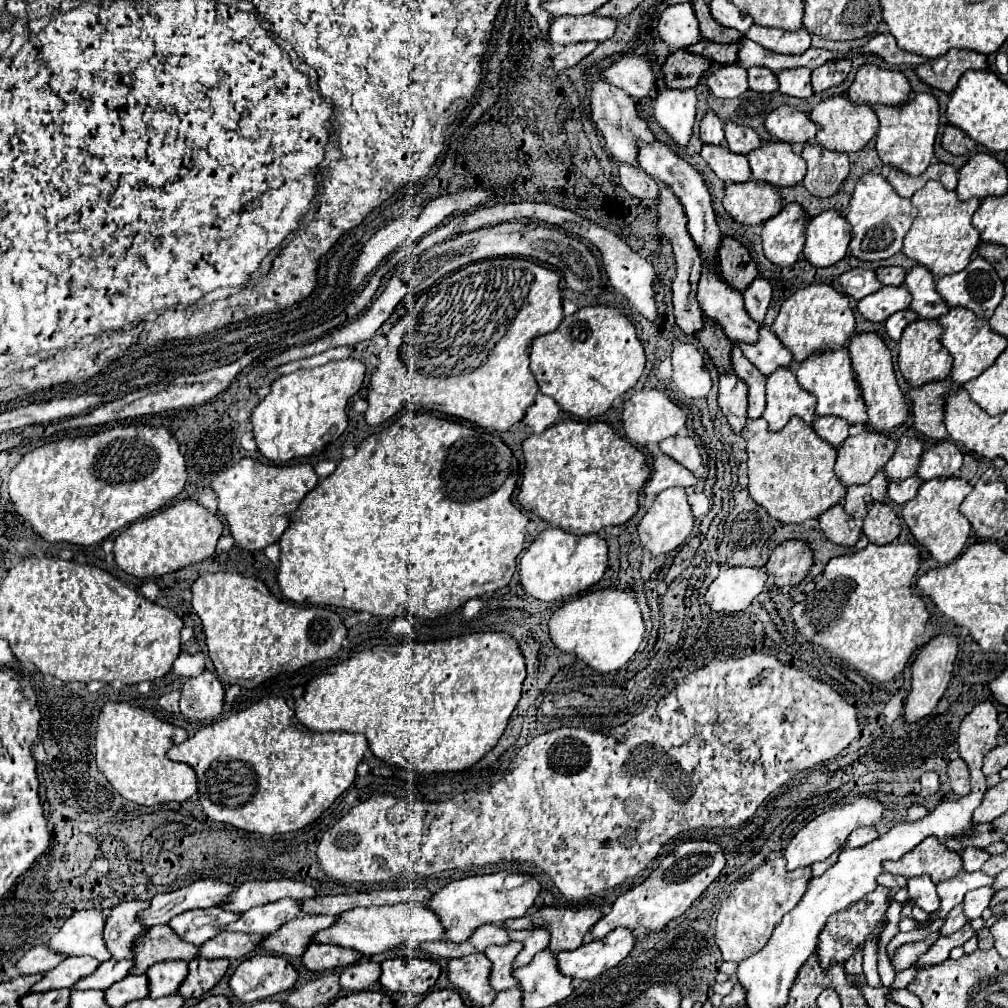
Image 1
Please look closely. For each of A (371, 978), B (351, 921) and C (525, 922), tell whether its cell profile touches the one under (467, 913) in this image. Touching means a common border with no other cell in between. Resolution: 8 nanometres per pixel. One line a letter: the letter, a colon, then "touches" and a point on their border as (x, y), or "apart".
A: apart
B: touches (437, 918)
C: touches (513, 918)

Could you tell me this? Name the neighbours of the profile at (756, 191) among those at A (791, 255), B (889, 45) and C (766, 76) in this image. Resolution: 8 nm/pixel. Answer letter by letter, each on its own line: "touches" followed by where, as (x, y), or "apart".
A: touches (775, 215)
B: apart
C: apart

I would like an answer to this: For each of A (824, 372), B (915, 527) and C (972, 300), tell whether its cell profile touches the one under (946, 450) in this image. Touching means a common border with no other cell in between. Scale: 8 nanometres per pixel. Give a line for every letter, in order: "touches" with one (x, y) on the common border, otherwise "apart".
A: apart
B: touches (935, 477)
C: apart

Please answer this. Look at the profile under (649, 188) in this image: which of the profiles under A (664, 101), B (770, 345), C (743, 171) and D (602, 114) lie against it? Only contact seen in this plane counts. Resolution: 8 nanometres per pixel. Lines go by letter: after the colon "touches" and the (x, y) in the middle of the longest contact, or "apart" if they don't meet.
A: apart
B: apart
C: apart
D: touches (626, 163)

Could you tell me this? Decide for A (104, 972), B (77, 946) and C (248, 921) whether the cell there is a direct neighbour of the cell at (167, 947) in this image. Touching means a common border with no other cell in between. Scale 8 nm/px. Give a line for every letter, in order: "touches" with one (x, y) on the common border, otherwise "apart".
A: touches (131, 967)
B: apart
C: apart

